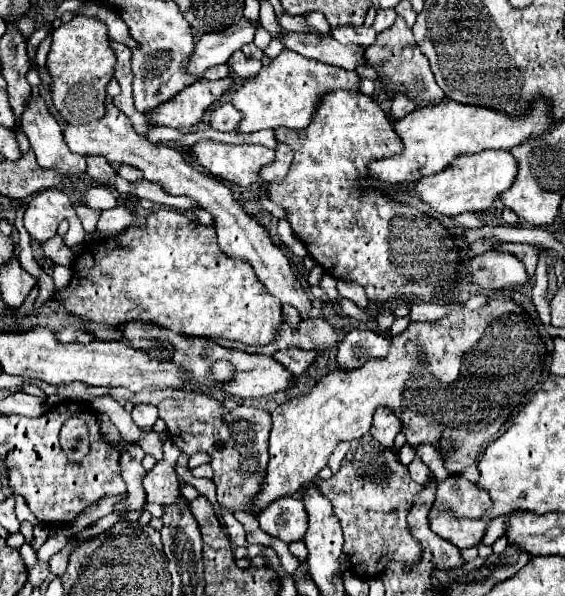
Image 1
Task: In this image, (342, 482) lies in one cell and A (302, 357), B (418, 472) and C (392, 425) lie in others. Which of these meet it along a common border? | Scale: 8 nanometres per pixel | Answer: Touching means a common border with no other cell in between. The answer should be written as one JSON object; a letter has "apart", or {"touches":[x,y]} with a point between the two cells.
{"A":"apart","B":{"touches":[411,477]},"C":{"touches":[379,441]}}

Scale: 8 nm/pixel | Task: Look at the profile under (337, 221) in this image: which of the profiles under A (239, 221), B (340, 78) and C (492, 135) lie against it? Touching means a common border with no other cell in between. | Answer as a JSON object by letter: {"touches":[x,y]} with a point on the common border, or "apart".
{"A":"apart","B":{"touches":[316,108]},"C":{"touches":[388,155]}}

